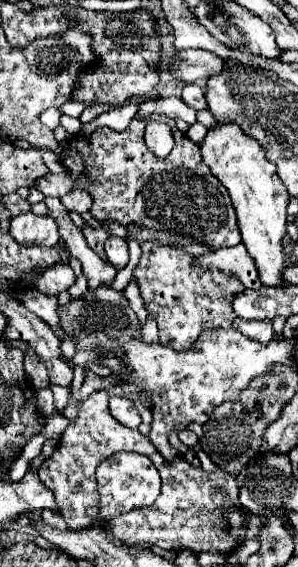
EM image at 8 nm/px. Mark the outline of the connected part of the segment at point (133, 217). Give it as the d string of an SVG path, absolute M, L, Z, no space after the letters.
M154 114L154 120L166 122L172 128L172 132L174 132L176 144L174 144L172 154L168 154L166 158L156 158L146 148L146 144L144 144L144 120L132 118L130 126L126 130L122 130L122 132L116 132L116 130L106 128L106 126L100 126L92 134L88 134L88 138L86 136L70 138L64 154L60 156L60 160L64 164L64 172L62 174L48 172L46 176L40 176L36 180L36 188L42 190L44 196L56 196L56 198L66 196L72 188L86 190L92 196L90 214L92 214L92 218L102 222L102 228L94 228L90 224L84 224L82 226L82 234L86 238L88 246L104 262L108 262L106 254L104 254L104 240L106 240L106 236L110 236L110 232L106 228L110 222L118 222L122 226L138 224L142 228L152 228L152 230L170 230L170 228L174 228L174 230L194 230L196 234L200 234L202 242L212 246L212 248L224 248L224 246L240 244L240 228L238 228L238 222L236 222L234 206L232 206L232 202L228 198L226 188L218 182L218 178L204 164L204 160L200 156L200 146L194 144L186 134L182 134L176 128L172 118Z

